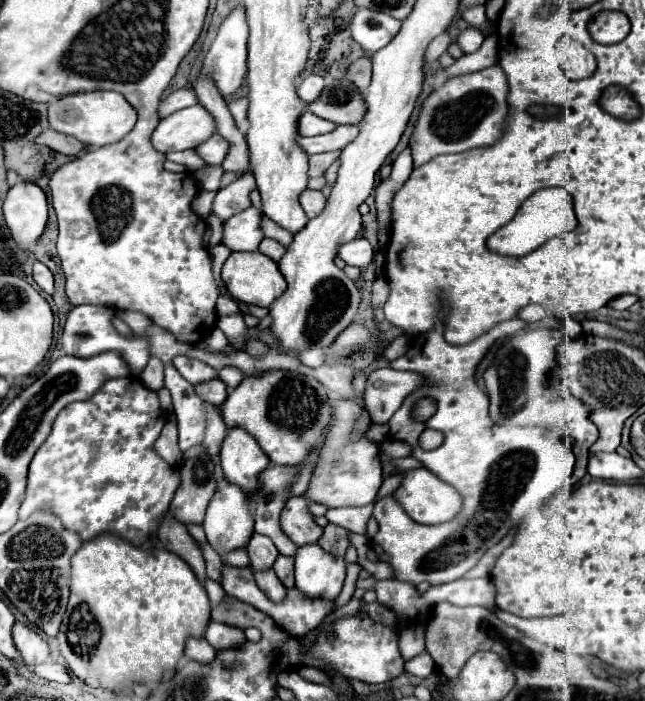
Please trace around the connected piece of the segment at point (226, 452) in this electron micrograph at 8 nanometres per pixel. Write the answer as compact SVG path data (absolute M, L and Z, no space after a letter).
M228 429L220 449L220 461L224 479L240 487L248 499L262 489L260 473L268 469L270 459L244 429Z

